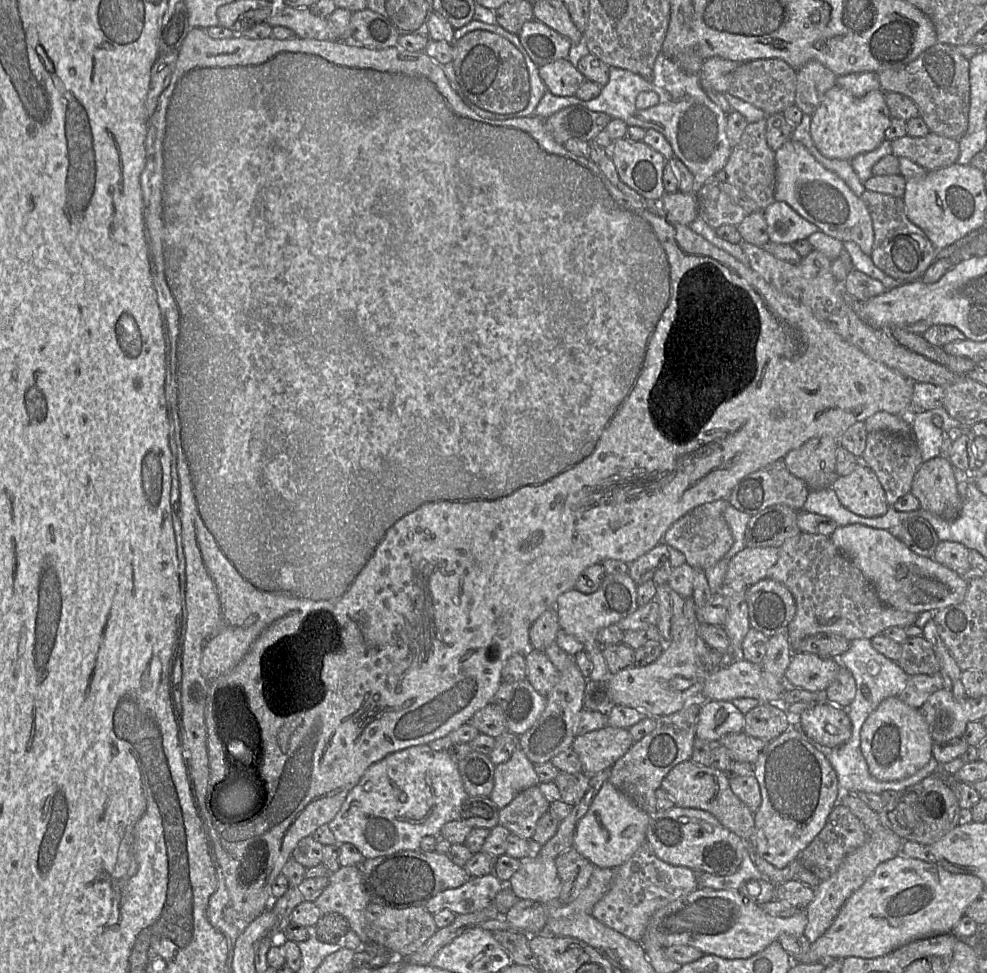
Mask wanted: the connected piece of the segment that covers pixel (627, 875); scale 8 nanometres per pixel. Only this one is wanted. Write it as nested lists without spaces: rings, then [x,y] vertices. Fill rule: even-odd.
[[[645,840],[636,852],[614,869],[608,890],[593,906],[590,914],[626,937],[641,942],[650,918],[656,910],[696,890],[698,875],[683,866],[674,866],[659,859]]]

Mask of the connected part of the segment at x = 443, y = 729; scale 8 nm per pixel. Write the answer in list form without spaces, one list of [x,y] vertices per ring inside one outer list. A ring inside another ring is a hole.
[[[195,27],[195,28],[191,28],[189,30],[182,45],[180,46],[180,48],[178,50],[178,57],[177,57],[177,61],[175,64],[175,67],[177,67],[177,69],[173,69],[169,83],[166,86],[166,88],[162,91],[162,93],[160,94],[155,111],[151,115],[151,118],[150,118],[151,134],[146,134],[146,139],[145,139],[146,163],[145,163],[145,167],[140,175],[140,187],[141,187],[142,198],[143,198],[143,203],[144,203],[145,233],[146,233],[148,248],[149,248],[150,257],[151,257],[151,278],[152,278],[152,284],[153,284],[153,287],[154,287],[154,290],[156,293],[156,302],[158,304],[158,308],[160,310],[160,315],[164,322],[165,335],[166,335],[166,339],[167,339],[167,362],[168,362],[168,356],[169,356],[168,349],[172,348],[171,340],[175,340],[175,338],[177,336],[177,329],[178,329],[178,324],[179,324],[179,310],[178,310],[177,303],[173,297],[173,291],[170,290],[168,285],[166,284],[164,274],[162,273],[162,270],[160,269],[161,246],[162,246],[162,237],[163,237],[163,209],[164,209],[164,205],[165,205],[164,137],[165,137],[165,129],[167,126],[167,116],[169,116],[169,113],[167,113],[167,107],[169,104],[169,100],[171,99],[170,95],[172,92],[174,92],[174,84],[176,83],[176,80],[177,80],[177,84],[178,84],[179,79],[184,72],[195,69],[195,68],[225,67],[226,64],[227,64],[227,66],[244,65],[244,64],[250,65],[250,62],[256,63],[256,65],[259,65],[259,64],[262,64],[262,62],[265,59],[267,59],[268,57],[270,57],[272,54],[282,53],[282,52],[300,52],[300,53],[304,53],[304,54],[307,54],[310,56],[318,56],[318,57],[321,57],[322,59],[324,59],[325,61],[327,61],[328,63],[335,65],[334,67],[344,69],[344,70],[359,70],[359,69],[366,70],[368,68],[368,69],[377,70],[379,72],[389,72],[389,73],[395,73],[395,74],[404,74],[404,75],[408,75],[408,76],[426,77],[427,79],[429,79],[431,82],[433,82],[435,84],[438,91],[445,98],[447,105],[450,107],[451,111],[454,114],[456,114],[460,117],[470,118],[472,120],[476,120],[476,121],[490,124],[493,126],[504,126],[504,127],[517,128],[517,129],[523,130],[523,131],[527,132],[529,135],[531,135],[536,140],[536,142],[541,146],[541,148],[543,148],[548,153],[567,157],[569,159],[576,161],[577,163],[584,166],[585,168],[589,169],[593,174],[595,174],[598,178],[600,178],[600,180],[603,182],[603,184],[607,188],[608,192],[610,193],[611,197],[613,198],[613,200],[620,207],[640,216],[641,218],[643,218],[645,221],[647,221],[651,225],[658,241],[660,242],[661,246],[663,247],[663,249],[666,253],[666,256],[667,256],[667,259],[669,262],[670,282],[671,282],[671,299],[668,304],[667,310],[664,313],[664,316],[660,316],[660,321],[656,324],[654,329],[652,331],[649,331],[647,334],[646,341],[645,341],[645,351],[644,351],[644,360],[642,363],[642,369],[641,369],[637,379],[635,380],[635,382],[633,383],[631,388],[628,390],[628,392],[626,393],[626,395],[624,396],[622,401],[616,407],[616,409],[614,410],[612,415],[609,417],[608,421],[605,423],[605,425],[602,428],[602,431],[598,437],[598,440],[597,440],[594,448],[592,449],[592,451],[589,453],[589,455],[585,456],[584,458],[581,458],[576,463],[566,467],[560,473],[558,473],[554,477],[552,477],[544,482],[533,484],[533,485],[527,485],[527,486],[518,488],[505,496],[501,496],[498,498],[479,498],[479,497],[439,498],[439,499],[434,499],[434,500],[421,504],[415,510],[413,510],[412,512],[409,512],[408,514],[403,516],[400,520],[397,520],[396,522],[393,523],[393,525],[390,526],[390,528],[386,531],[385,535],[382,537],[382,539],[380,540],[378,545],[375,547],[370,558],[367,560],[367,562],[364,564],[364,566],[362,567],[360,572],[354,578],[353,582],[350,584],[348,589],[343,594],[341,594],[339,597],[336,597],[336,598],[313,599],[313,598],[297,596],[293,593],[286,592],[286,591],[264,591],[264,590],[261,590],[261,589],[255,587],[252,583],[250,583],[248,580],[246,580],[244,577],[242,577],[242,575],[235,568],[234,564],[232,564],[232,562],[222,552],[218,543],[216,542],[216,539],[214,538],[212,533],[208,530],[208,528],[206,527],[206,525],[204,524],[204,522],[202,520],[202,517],[200,516],[199,508],[197,507],[197,502],[196,502],[193,477],[191,475],[191,465],[190,465],[189,461],[187,460],[188,449],[187,449],[187,446],[184,445],[184,443],[179,443],[180,451],[181,451],[180,461],[179,461],[179,477],[180,477],[179,484],[181,484],[181,486],[179,486],[179,487],[181,487],[181,489],[183,489],[183,493],[179,492],[179,515],[180,515],[181,526],[182,526],[182,546],[183,546],[183,552],[184,552],[184,556],[185,556],[185,574],[186,574],[186,588],[183,588],[183,601],[181,601],[181,640],[180,640],[181,649],[179,649],[179,653],[178,653],[178,656],[180,657],[181,663],[182,663],[182,679],[181,679],[181,684],[180,684],[181,707],[180,707],[180,711],[179,711],[181,741],[182,741],[183,749],[184,749],[185,756],[186,756],[189,776],[190,776],[190,780],[191,780],[191,785],[192,785],[195,802],[196,802],[196,805],[198,808],[198,813],[199,813],[200,818],[202,819],[202,822],[206,829],[207,835],[210,839],[210,843],[212,845],[212,851],[214,853],[217,864],[220,867],[220,870],[224,876],[225,884],[226,884],[226,887],[229,892],[231,906],[237,912],[237,915],[238,915],[237,921],[231,922],[233,924],[247,925],[251,921],[253,921],[257,916],[259,916],[261,913],[263,913],[265,910],[267,910],[269,908],[271,901],[272,901],[272,885],[273,885],[274,881],[276,880],[276,878],[281,873],[282,868],[285,865],[285,863],[291,858],[292,852],[293,852],[294,848],[296,847],[296,845],[298,844],[298,842],[301,839],[312,835],[318,827],[320,827],[321,825],[324,825],[324,824],[328,824],[335,817],[335,815],[340,810],[343,802],[345,801],[345,798],[346,798],[347,794],[349,793],[349,791],[354,786],[356,786],[356,784],[359,782],[361,777],[364,775],[365,771],[373,763],[382,760],[384,757],[386,757],[387,755],[389,755],[393,752],[400,751],[400,750],[403,750],[403,749],[411,747],[411,746],[428,744],[433,740],[447,736],[452,731],[458,729],[461,725],[468,723],[469,720],[472,718],[472,716],[477,711],[479,711],[480,709],[485,707],[487,704],[494,701],[494,696],[502,683],[501,670],[503,668],[505,661],[513,654],[525,654],[527,652],[527,650],[531,648],[530,639],[529,639],[530,626],[544,611],[546,611],[547,609],[550,609],[550,608],[555,608],[555,603],[556,603],[556,600],[559,595],[561,595],[562,593],[564,593],[570,589],[575,589],[574,586],[575,586],[575,583],[576,583],[579,575],[587,567],[589,567],[593,564],[602,563],[604,560],[607,560],[607,559],[620,560],[627,564],[634,562],[636,559],[638,559],[642,555],[646,554],[651,549],[653,549],[656,545],[661,543],[666,531],[671,527],[671,525],[673,523],[675,523],[678,519],[680,519],[683,515],[685,515],[687,512],[689,512],[693,508],[695,508],[699,505],[705,504],[705,503],[713,502],[713,501],[720,500],[720,499],[727,499],[729,497],[730,493],[732,492],[733,488],[739,483],[739,481],[742,478],[744,478],[745,476],[747,476],[748,474],[750,474],[754,471],[757,471],[757,470],[771,464],[774,461],[783,459],[787,455],[788,452],[800,447],[801,445],[803,445],[805,442],[807,442],[808,440],[810,440],[812,438],[827,435],[827,436],[831,436],[835,439],[840,439],[850,426],[854,425],[857,422],[864,422],[864,421],[866,421],[866,419],[870,418],[871,416],[873,416],[879,412],[886,412],[886,413],[893,414],[893,415],[903,415],[903,416],[910,416],[911,413],[916,412],[916,410],[913,407],[913,401],[912,401],[914,383],[915,383],[913,380],[905,377],[900,372],[886,366],[885,364],[875,361],[872,358],[870,358],[869,356],[867,356],[859,348],[857,348],[856,346],[854,346],[854,345],[850,344],[849,342],[847,342],[846,340],[844,340],[831,326],[829,326],[825,322],[818,319],[814,315],[814,313],[811,311],[810,308],[808,308],[807,306],[798,302],[797,300],[776,290],[773,286],[768,284],[758,273],[756,273],[754,270],[752,270],[749,265],[745,265],[745,264],[741,263],[740,261],[738,261],[736,258],[734,258],[729,253],[714,246],[709,241],[707,241],[705,238],[703,238],[699,234],[695,233],[690,228],[690,226],[683,225],[683,224],[680,224],[678,222],[675,222],[675,221],[672,221],[671,219],[669,219],[667,217],[666,213],[663,211],[663,209],[660,206],[660,200],[645,199],[645,202],[641,203],[641,202],[638,202],[638,201],[634,200],[633,198],[627,196],[626,194],[624,194],[621,190],[619,190],[615,185],[613,185],[608,180],[608,178],[605,176],[605,174],[600,170],[598,164],[591,161],[589,159],[589,157],[586,158],[586,157],[575,155],[575,154],[571,153],[570,151],[568,151],[563,145],[560,145],[559,143],[557,143],[553,139],[553,137],[547,132],[547,130],[545,128],[545,119],[542,119],[536,115],[515,117],[515,118],[511,118],[511,119],[507,119],[507,120],[483,118],[483,117],[479,116],[475,111],[473,111],[469,106],[467,106],[463,102],[463,100],[459,97],[459,95],[451,88],[449,81],[448,81],[444,71],[442,70],[442,67],[439,64],[437,64],[436,62],[434,62],[430,57],[428,57],[424,51],[421,51],[420,54],[404,54],[403,52],[399,52],[398,48],[399,48],[398,46],[392,46],[392,47],[385,48],[385,49],[373,49],[373,48],[363,47],[363,46],[361,46],[359,44],[355,44],[353,42],[324,41],[324,40],[317,40],[317,39],[302,39],[302,38],[298,38],[298,37],[293,37],[293,38],[285,39],[285,40],[278,40],[273,37],[268,37],[268,38],[264,38],[264,39],[250,39],[250,38],[244,37],[240,34],[235,34],[231,38],[214,39],[214,38],[211,38],[207,34],[206,29]],[[401,59],[403,59],[403,60],[406,59],[406,60],[411,60],[411,61],[414,61],[414,59],[420,59],[421,65],[407,65],[402,62],[396,62],[396,61],[401,61]],[[241,771],[245,771],[246,773],[250,774],[251,776],[254,776],[255,778],[241,778]]]

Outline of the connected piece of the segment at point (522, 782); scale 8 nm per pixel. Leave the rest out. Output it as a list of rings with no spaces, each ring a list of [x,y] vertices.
[[[518,747],[509,760],[496,765],[490,799],[502,809],[521,791],[539,783],[534,764]]]

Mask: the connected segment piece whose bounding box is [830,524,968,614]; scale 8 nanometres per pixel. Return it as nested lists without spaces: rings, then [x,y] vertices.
[[[863,524],[838,527],[830,536],[832,543],[845,553],[873,584],[881,602],[896,610],[920,614],[936,612],[962,602],[968,581],[964,575],[914,553],[888,530]]]

